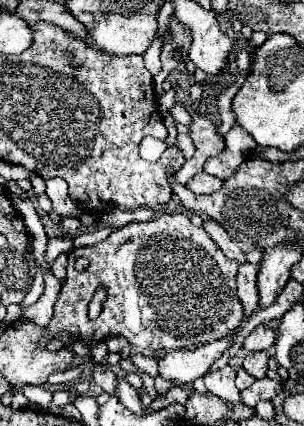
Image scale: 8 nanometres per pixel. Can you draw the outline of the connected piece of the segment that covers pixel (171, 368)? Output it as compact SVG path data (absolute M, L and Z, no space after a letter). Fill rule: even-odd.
M223 337L195 351L169 351L165 357L157 359L159 375L171 383L193 383L209 371L209 367L229 349L229 345L231 339Z

